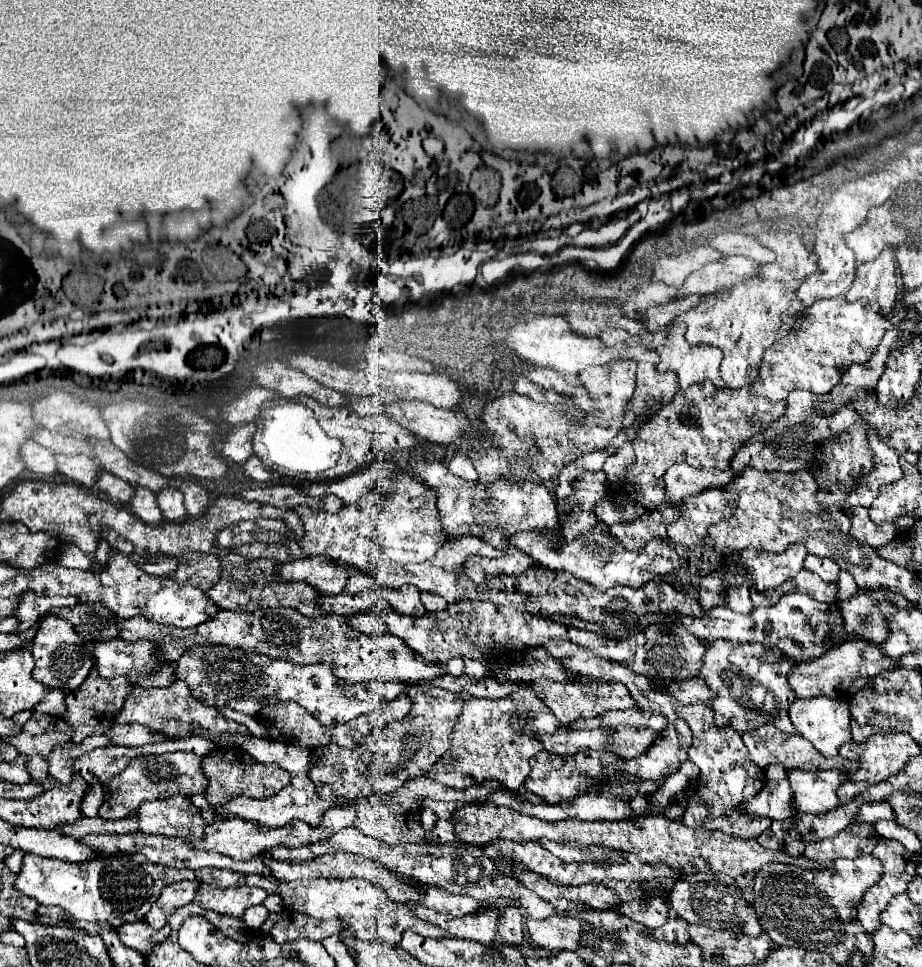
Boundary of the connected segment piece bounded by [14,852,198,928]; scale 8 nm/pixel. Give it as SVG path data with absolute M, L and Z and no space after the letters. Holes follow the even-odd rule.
M114 852L88 862L60 862L58 858L44 858L36 854L26 854L22 860L22 870L16 878L16 890L38 900L42 906L58 906L74 920L86 922L108 922L118 928L126 922L144 920L146 912L158 898L162 886L178 880L196 880L196 870L174 870L146 862L142 854ZM102 872L102 890L100 890Z

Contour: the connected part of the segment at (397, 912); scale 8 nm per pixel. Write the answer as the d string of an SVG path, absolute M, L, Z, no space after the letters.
M202 868L200 870L202 872L202 880L200 882L206 882L206 884L210 884L210 886L216 886L216 888L228 888L228 886L243 886L247 884L248 886L258 886L260 888L264 888L268 894L280 894L282 896L282 900L284 900L284 904L286 904L286 908L288 910L292 910L292 912L298 912L298 914L308 914L310 918L320 918L320 920L328 920L328 918L340 918L344 924L348 924L348 928L356 934L364 934L364 936L368 936L368 934L372 934L374 936L374 942L380 942L380 944L386 944L386 946L394 946L394 944L398 944L400 942L400 936L402 936L402 932L406 930L406 928L410 928L412 932L416 932L416 934L422 934L422 936L432 936L432 938L448 938L448 932L444 932L444 930L440 930L440 928L436 928L436 926L432 926L432 924L428 924L428 922L422 922L422 920L418 920L412 912L410 912L410 904L396 904L396 902L390 902L388 900L388 896L384 894L384 890L382 888L378 888L376 884L372 884L372 882L368 882L368 880L360 880L360 878L350 878L350 880L322 880L322 878L310 878L310 880L296 880L296 882L276 882L276 878L266 878L266 876L260 876L260 878L253 878L253 875L262 875L262 874L240 874L236 872L230 872L230 870L220 870L220 868Z

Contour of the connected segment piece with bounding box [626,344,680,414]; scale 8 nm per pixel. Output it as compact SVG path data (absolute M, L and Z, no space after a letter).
M640 346L640 356L634 360L638 364L638 386L634 390L634 396L628 400L626 410L632 410L634 414L642 414L648 408L648 398L654 398L654 406L662 406L672 400L676 390L680 388L678 378L672 374L672 370L660 372L656 370L660 358L654 350L648 350L646 346Z

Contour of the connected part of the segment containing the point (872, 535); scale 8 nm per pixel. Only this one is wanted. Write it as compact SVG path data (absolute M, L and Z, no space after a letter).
M854 506L850 512L850 520L852 520L852 528L850 534L852 538L856 538L862 544L868 544L872 548L880 548L886 546L892 538L896 538L898 528L892 522L886 524L874 524L868 516L868 510L862 506Z

